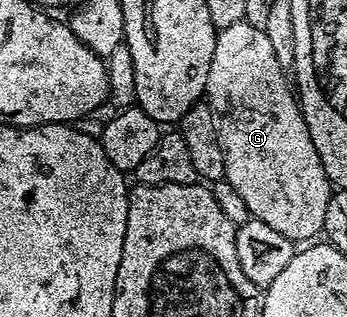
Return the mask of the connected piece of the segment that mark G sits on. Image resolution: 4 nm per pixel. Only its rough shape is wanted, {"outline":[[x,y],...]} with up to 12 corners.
{"outline":[[218,29],[204,100],[250,218],[312,242],[331,182],[264,29]]}

